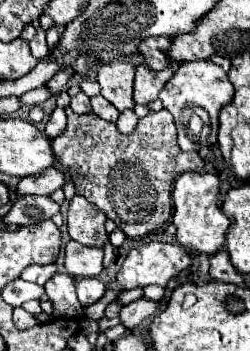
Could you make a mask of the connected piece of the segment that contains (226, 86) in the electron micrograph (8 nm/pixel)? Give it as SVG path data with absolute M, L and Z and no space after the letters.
M199 60L199 62L185 62L175 74L173 78L163 86L163 90L159 92L159 100L163 102L163 108L169 110L175 118L181 116L181 110L185 106L199 106L203 108L209 118L211 118L211 128L213 128L213 136L217 132L217 122L219 122L219 112L221 108L229 106L233 98L233 84L227 78L227 72L219 66L213 64L211 60Z

